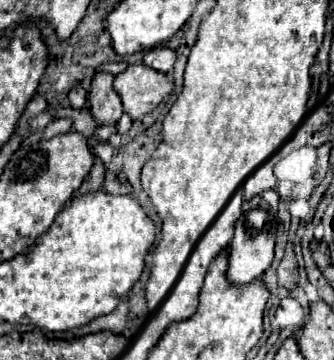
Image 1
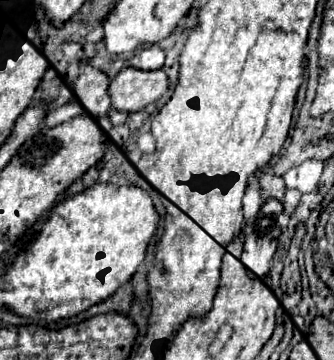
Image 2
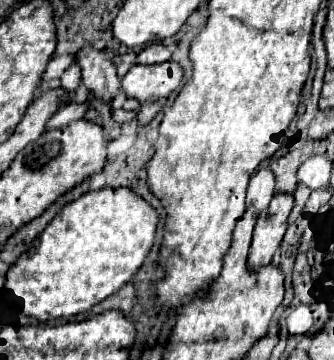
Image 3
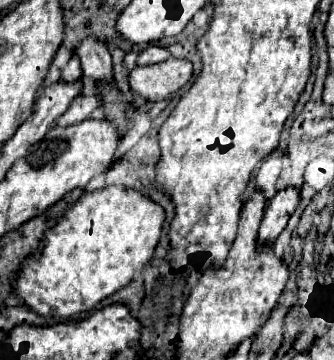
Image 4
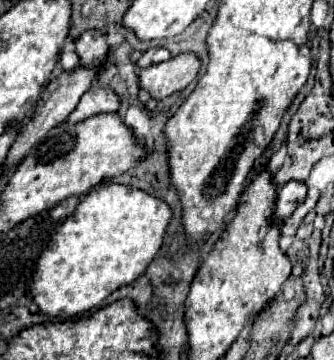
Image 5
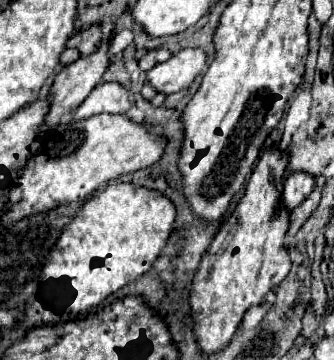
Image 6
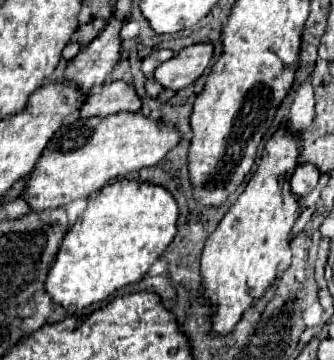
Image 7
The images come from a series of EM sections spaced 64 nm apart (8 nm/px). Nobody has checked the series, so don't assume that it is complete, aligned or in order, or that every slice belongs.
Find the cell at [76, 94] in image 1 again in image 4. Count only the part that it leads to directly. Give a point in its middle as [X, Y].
[72, 72]

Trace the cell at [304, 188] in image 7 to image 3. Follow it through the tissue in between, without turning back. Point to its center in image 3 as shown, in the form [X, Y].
[273, 222]

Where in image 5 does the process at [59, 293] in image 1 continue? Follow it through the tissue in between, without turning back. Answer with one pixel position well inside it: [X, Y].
[111, 240]

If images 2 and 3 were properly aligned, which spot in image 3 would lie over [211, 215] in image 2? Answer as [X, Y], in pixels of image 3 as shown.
[215, 212]

